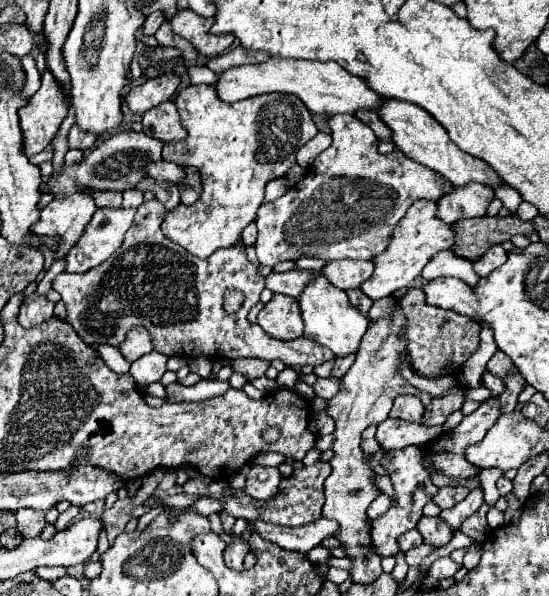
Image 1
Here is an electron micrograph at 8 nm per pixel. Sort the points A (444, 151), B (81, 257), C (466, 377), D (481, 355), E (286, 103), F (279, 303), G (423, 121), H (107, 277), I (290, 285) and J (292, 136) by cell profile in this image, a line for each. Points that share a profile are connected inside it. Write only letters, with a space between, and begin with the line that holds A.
A G
B
C D
E J
F
H
I

